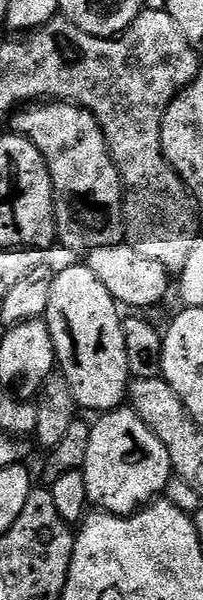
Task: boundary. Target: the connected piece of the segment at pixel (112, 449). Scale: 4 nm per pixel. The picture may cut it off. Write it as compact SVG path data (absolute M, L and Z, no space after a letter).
M129 407L103 413L90 425L88 455L81 470L88 487L90 505L107 513L129 515L165 494L172 476L168 447Z

